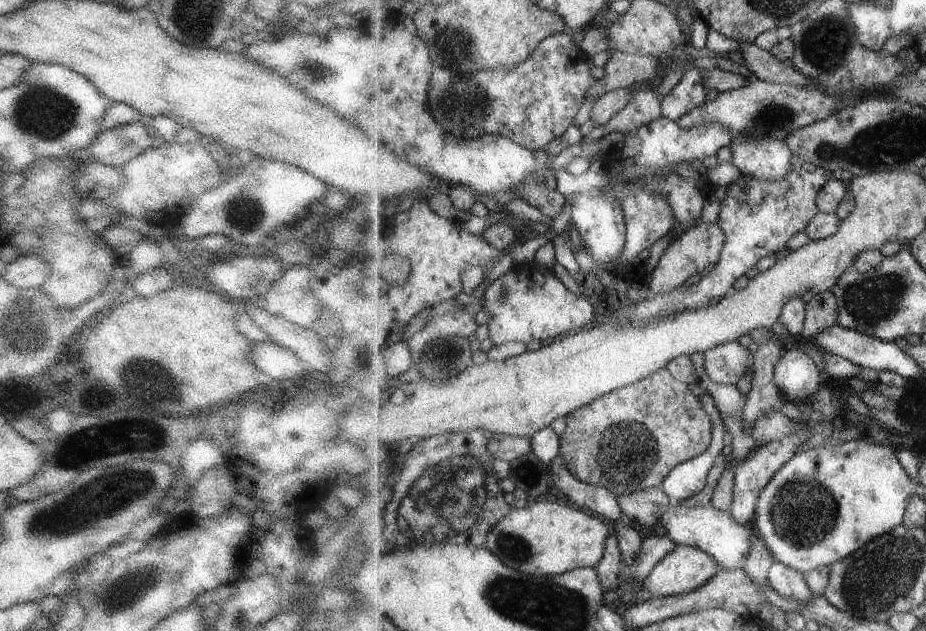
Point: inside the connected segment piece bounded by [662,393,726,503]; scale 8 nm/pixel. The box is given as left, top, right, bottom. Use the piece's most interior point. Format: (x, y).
(688, 479)

